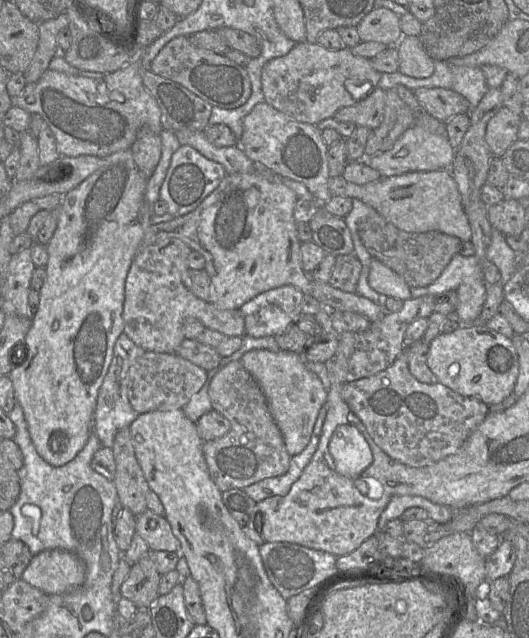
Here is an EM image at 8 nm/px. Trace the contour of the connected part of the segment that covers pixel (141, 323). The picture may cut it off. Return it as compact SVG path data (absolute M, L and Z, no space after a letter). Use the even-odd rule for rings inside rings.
M171 238L138 249L125 281L123 305L123 333L145 351L175 353L185 339L184 324L188 319L199 320L207 329L216 330L226 337L244 336L244 317L238 310L223 310L213 303L204 301L190 292L183 283L183 274L189 269L188 256L192 249L182 240Z

